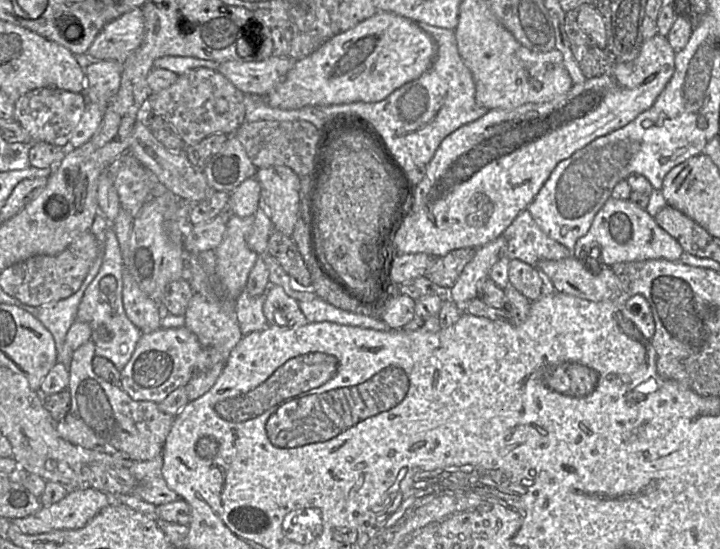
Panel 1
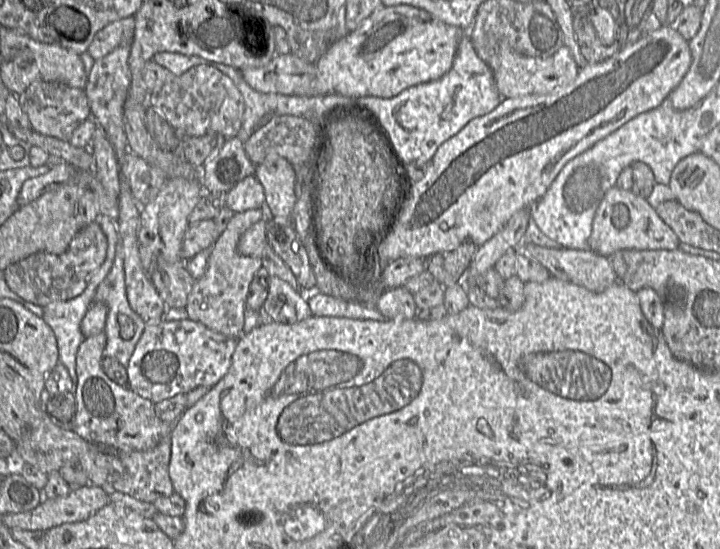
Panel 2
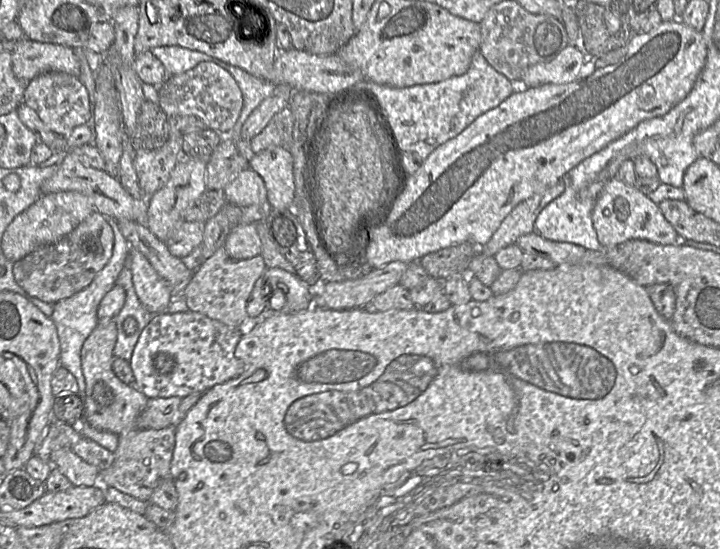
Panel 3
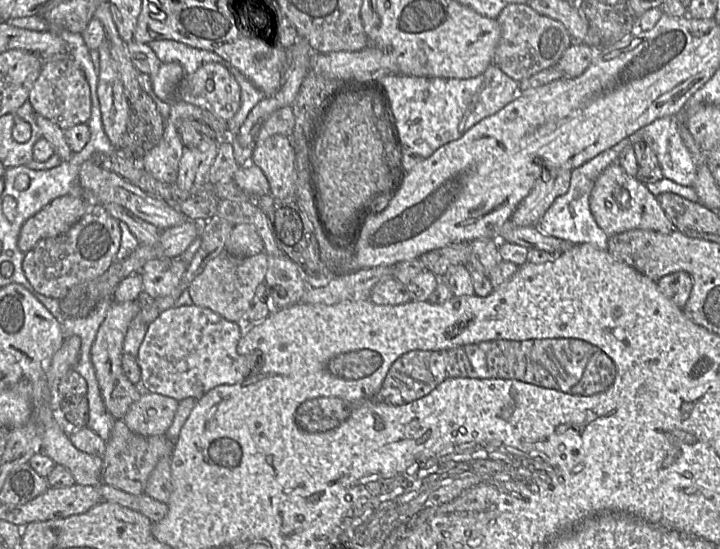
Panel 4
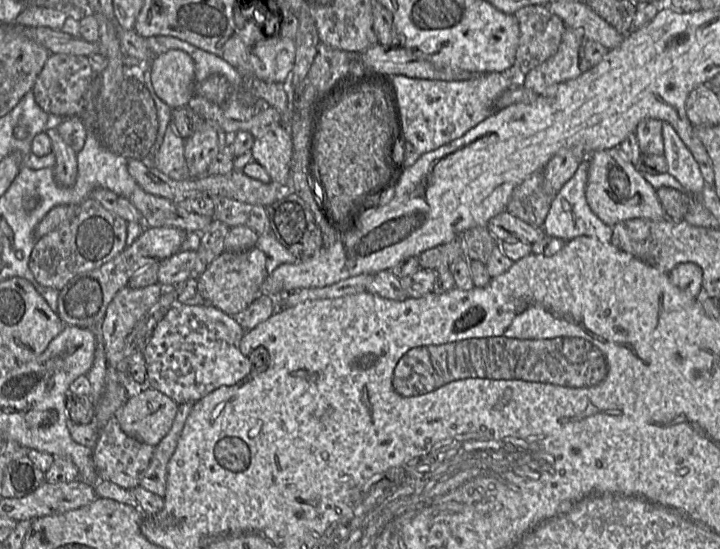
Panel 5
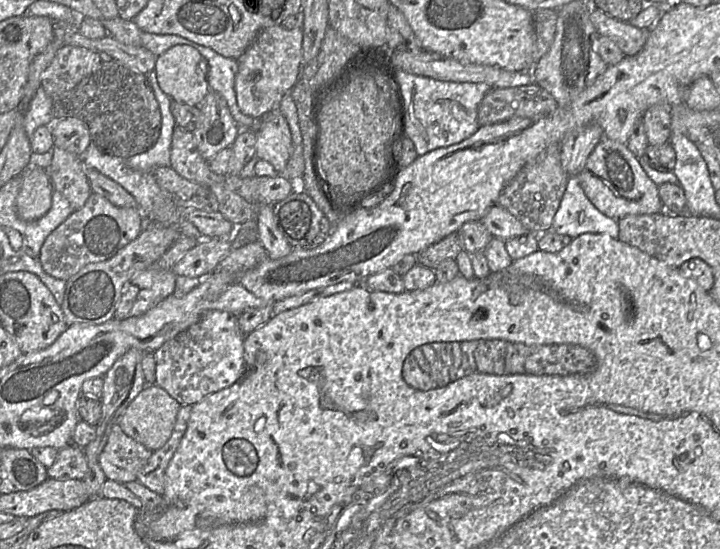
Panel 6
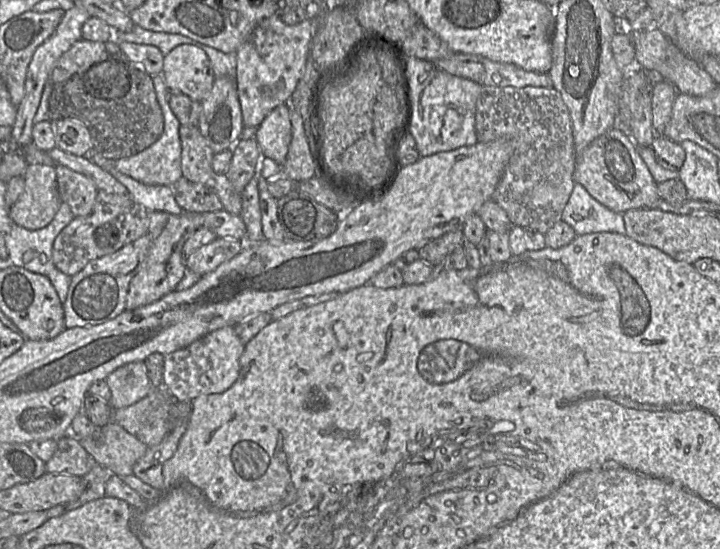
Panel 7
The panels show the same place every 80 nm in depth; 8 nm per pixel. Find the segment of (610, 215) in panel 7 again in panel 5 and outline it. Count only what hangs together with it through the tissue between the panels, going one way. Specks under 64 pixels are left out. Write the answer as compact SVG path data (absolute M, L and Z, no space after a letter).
M589 159L581 162L573 177L562 187L554 198L542 229L550 237L556 237L566 242L579 236L595 237L603 243L611 241L613 227L602 222L591 210L586 199Z

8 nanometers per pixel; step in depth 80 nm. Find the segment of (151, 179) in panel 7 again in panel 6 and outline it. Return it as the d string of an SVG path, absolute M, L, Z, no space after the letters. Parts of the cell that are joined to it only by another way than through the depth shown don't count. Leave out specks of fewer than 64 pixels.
M154 70L146 75L161 113L160 134L154 145L147 151L123 159L135 170L151 172L157 167L169 166L172 134L176 123L171 111L172 100L159 87Z

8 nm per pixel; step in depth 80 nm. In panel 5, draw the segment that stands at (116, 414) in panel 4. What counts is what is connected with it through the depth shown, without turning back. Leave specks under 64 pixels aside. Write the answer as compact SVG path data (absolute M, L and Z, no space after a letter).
M159 283L138 289L130 288L126 285L113 297L107 307L104 319L95 331L96 337L100 337L103 344L106 367L107 365L117 367L124 359L126 337L148 310L158 301L162 289L163 287Z

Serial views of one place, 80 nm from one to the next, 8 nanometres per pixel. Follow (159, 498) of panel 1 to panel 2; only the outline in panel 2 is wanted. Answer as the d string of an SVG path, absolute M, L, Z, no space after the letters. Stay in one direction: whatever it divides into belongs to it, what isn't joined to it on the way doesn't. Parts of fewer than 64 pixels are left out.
M171 435L165 436L154 448L137 450L119 450L119 459L124 466L121 477L111 485L111 490L128 494L135 499L153 503L160 497L168 497L174 493L169 476L171 456Z

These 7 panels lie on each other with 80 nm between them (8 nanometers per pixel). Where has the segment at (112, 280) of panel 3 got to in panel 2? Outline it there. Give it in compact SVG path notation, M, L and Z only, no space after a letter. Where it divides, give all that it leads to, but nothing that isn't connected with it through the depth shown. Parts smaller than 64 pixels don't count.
M100 213L96 221L101 226L104 234L106 235L108 242L107 253L104 262L99 267L99 269L94 273L87 287L80 295L78 295L77 297L71 300L50 303L49 305L43 307L43 315L41 317L51 327L51 329L55 334L58 351L59 351L59 362L62 363L67 368L70 374L70 377L73 382L73 393L74 393L75 385L77 384L76 354L80 344L85 339L85 337L81 332L81 322L85 314L91 307L91 305L94 303L97 287L106 278L106 276L111 270L115 258L116 245L119 240L119 233L116 226L116 221L113 221L109 217L104 216Z

